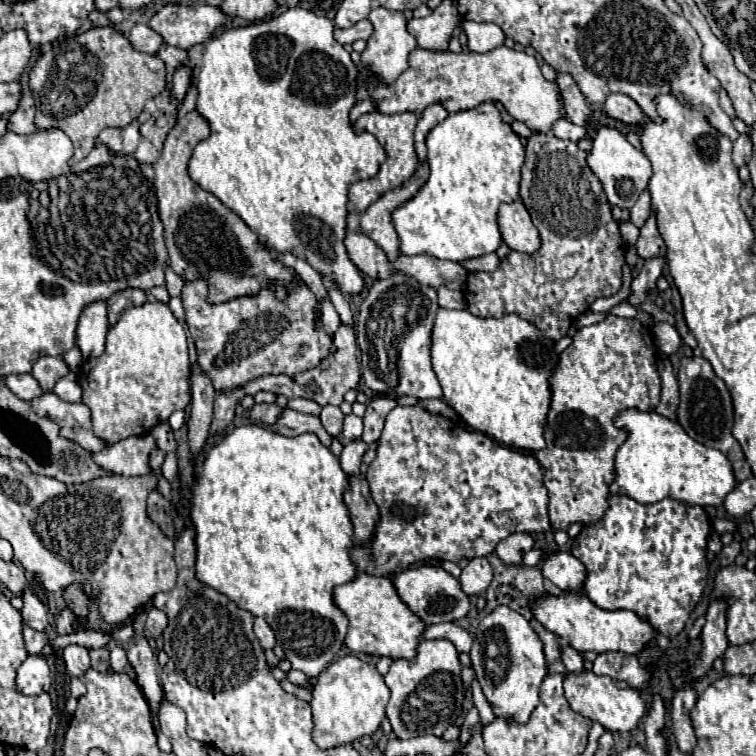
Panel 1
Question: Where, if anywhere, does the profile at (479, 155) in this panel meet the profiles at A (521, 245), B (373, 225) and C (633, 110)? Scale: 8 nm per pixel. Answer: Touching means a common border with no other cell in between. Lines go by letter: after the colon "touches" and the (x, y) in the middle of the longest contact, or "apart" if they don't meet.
A: touches (497, 214)
B: touches (405, 202)
C: apart

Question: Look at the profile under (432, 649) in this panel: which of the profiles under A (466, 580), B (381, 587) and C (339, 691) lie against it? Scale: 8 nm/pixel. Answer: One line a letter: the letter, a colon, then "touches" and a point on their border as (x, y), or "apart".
A: apart
B: touches (410, 659)
C: touches (389, 696)

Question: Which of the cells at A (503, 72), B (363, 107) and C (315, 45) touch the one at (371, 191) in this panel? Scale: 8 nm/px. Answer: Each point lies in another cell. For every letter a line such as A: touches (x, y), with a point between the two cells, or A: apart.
A: touches (399, 112)
B: touches (363, 115)
C: touches (381, 164)

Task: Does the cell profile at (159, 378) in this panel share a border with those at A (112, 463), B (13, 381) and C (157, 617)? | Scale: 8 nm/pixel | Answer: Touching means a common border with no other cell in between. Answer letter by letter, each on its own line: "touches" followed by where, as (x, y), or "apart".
A: touches (127, 437)
B: apart
C: apart

